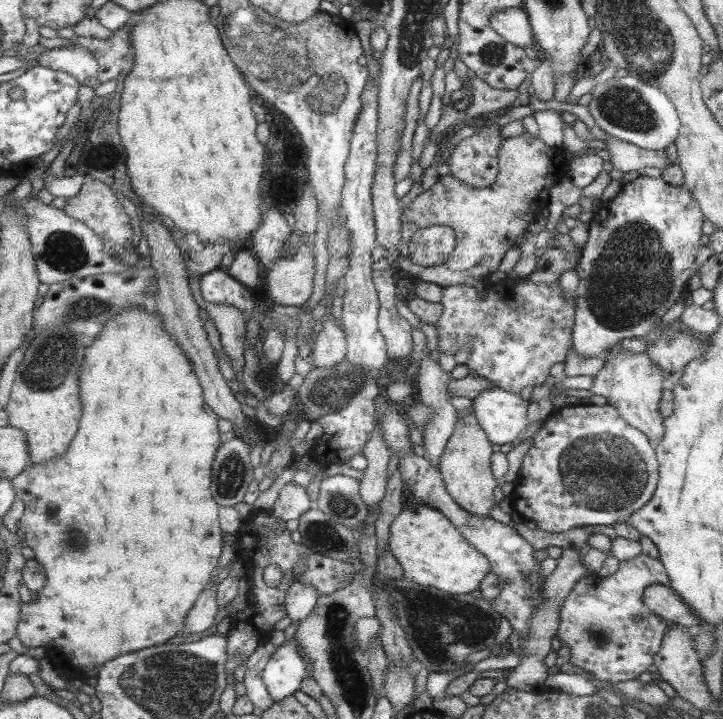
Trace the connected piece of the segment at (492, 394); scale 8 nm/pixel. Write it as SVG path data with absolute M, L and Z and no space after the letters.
M489 385L472 399L471 408L489 442L500 446L513 442L525 430L525 406L511 391Z

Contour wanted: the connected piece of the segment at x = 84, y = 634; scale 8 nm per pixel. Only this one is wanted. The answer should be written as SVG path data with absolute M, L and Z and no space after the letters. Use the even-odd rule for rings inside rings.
M127 306L122 309L115 317L109 318L104 324L104 328L96 336L95 342L91 343L91 346L87 344L87 348L84 352L85 366L81 366L81 372L79 376L79 389L80 389L80 404L85 412L85 418L80 417L80 426L77 429L76 436L72 438L72 442L69 445L67 452L59 457L53 457L53 459L35 465L28 465L28 468L23 473L19 474L13 479L15 484L15 492L19 499L25 504L25 511L17 526L24 532L25 539L23 541L27 547L33 551L34 559L44 567L45 570L45 585L37 591L37 598L35 601L28 602L22 606L20 626L17 628L17 638L22 642L25 647L43 647L49 658L50 664L53 668L63 674L67 674L70 679L78 677L81 680L89 677L96 677L100 673L101 666L105 662L116 658L119 654L126 654L129 652L137 652L137 650L148 649L151 646L161 645L173 637L177 637L184 630L184 621L187 612L191 609L191 606L195 603L198 595L207 586L209 582L209 576L211 572L215 570L215 564L217 564L217 558L221 554L221 530L219 530L219 522L217 522L217 504L211 500L211 494L209 494L209 482L211 482L211 460L214 459L217 447L219 447L219 432L217 432L217 417L215 412L211 410L207 403L203 402L203 388L200 386L199 379L196 377L195 370L192 363L184 354L184 351L180 348L180 344L176 342L172 336L164 330L164 319L161 318L157 312L152 309L137 310L137 306Z

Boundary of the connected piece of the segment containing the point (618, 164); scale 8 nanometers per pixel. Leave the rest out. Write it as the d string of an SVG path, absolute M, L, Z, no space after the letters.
M610 135L602 141L609 152L612 168L619 172L638 172L642 168L656 168L663 171L667 166L675 164L675 161L666 159L665 150L641 149Z

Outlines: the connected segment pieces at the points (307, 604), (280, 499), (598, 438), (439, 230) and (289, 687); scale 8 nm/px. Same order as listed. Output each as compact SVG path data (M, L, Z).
M293 581L288 588L288 597L284 598L284 610L288 611L286 617L291 623L304 620L315 607L318 596L315 586Z
M289 481L278 489L278 496L270 510L283 521L298 520L305 511L314 509L313 504L305 493L305 487Z
M580 404L575 406L564 406L560 409L555 408L551 410L548 416L543 420L535 437L532 438L530 442L530 447L521 459L518 474L514 482L515 486L513 486L508 498L509 503L511 503L510 510L517 512L522 519L535 522L537 529L548 533L562 533L579 526L613 526L615 523L625 522L627 517L635 513L636 510L643 508L643 506L651 500L652 494L656 490L656 482L657 462L655 462L653 448L651 448L649 442L647 442L647 435L645 435L643 431L637 430L636 427L625 422L624 418L615 407L608 405L594 406L590 404Z
M445 225L417 229L408 245L411 262L421 267L443 265L456 246L456 234Z
M294 636L283 642L263 668L260 678L273 703L293 694L306 676L303 656L297 645Z

